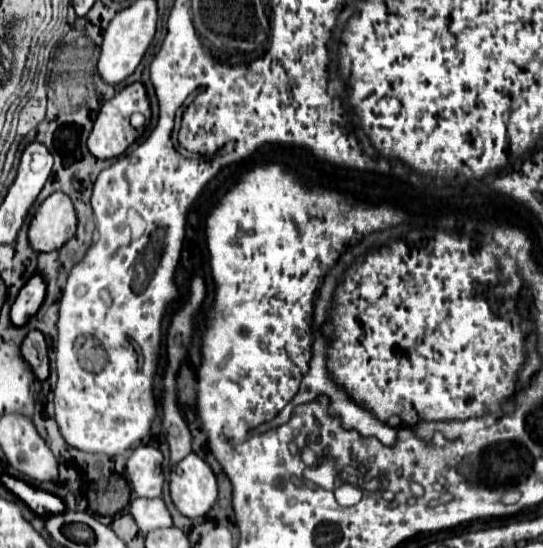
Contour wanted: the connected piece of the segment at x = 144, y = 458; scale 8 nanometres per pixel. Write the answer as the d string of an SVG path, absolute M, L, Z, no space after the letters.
M139 446L127 460L127 476L133 488L133 494L143 498L157 498L163 492L165 478L159 474L163 454L153 446Z

